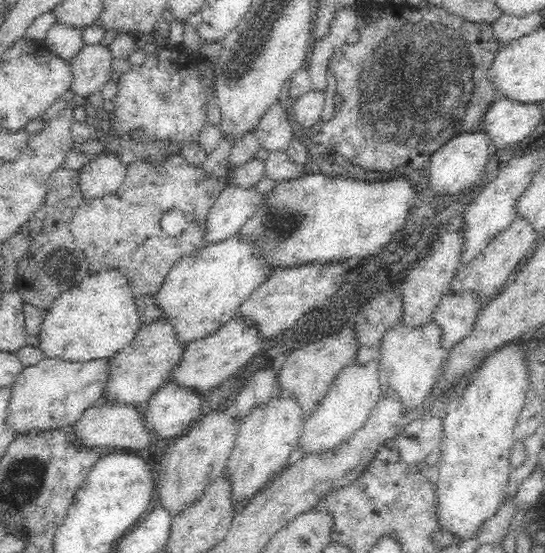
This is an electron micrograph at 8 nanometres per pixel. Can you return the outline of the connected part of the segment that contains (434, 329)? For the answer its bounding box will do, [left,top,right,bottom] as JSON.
[379,319,447,406]

